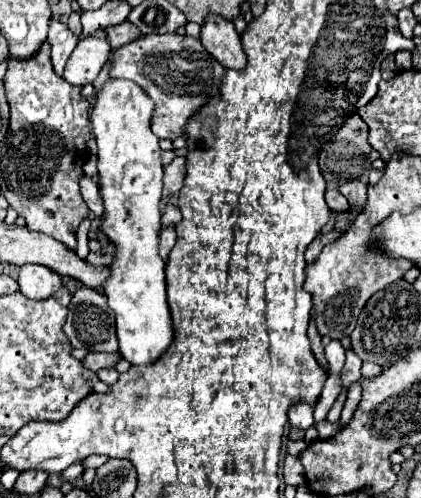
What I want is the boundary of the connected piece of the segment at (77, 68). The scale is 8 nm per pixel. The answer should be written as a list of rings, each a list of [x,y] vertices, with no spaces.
[[[82,38],[78,46],[74,48],[72,56],[66,62],[64,68],[64,80],[74,86],[86,86],[92,84],[100,72],[100,68],[110,58],[110,44],[102,38]]]

